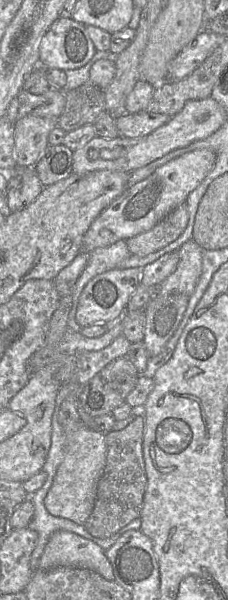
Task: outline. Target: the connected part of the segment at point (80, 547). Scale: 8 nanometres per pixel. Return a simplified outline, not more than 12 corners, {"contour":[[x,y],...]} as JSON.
{"contour":[[65,530],[51,535],[38,569],[90,569],[115,581],[105,551]]}

